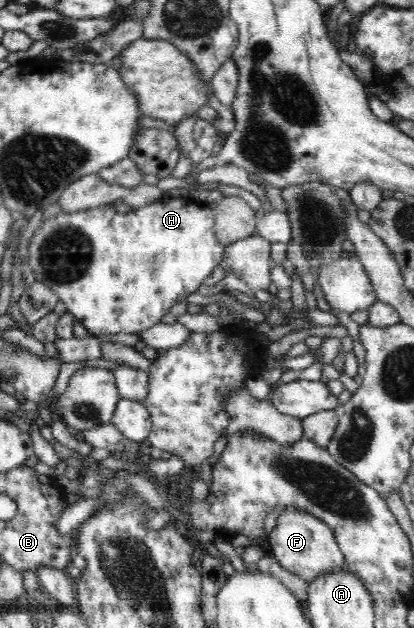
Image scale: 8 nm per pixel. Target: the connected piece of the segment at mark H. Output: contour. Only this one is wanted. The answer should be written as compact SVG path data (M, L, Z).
M165 196L157 202L152 202L147 206L130 210L128 213L120 214L115 211L112 203L102 204L92 209L83 209L79 212L65 213L61 210L56 216L46 219L38 227L31 238L29 251L27 253L27 264L33 271L36 281L48 286L61 302L65 303L67 312L70 313L75 320L81 321L81 325L85 325L89 336L98 336L99 334L119 334L125 332L127 334L139 334L146 331L150 326L161 322L165 314L177 303L186 300L187 296L197 291L203 284L203 281L212 274L214 268L224 259L224 245L219 243L215 233L215 215L214 209L209 208L207 203L199 199Z

